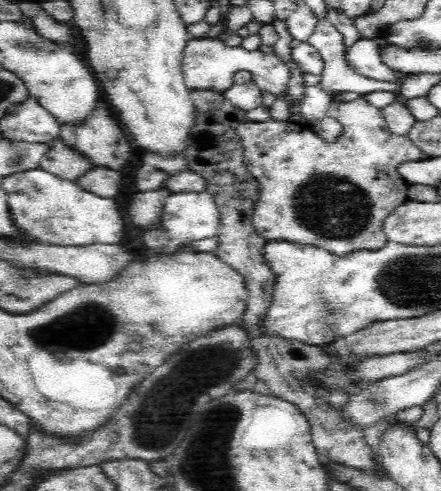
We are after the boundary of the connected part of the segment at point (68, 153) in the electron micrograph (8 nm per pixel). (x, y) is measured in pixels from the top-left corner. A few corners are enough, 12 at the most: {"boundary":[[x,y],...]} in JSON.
{"boundary":[[60,139],[39,168],[77,180],[92,165]]}

